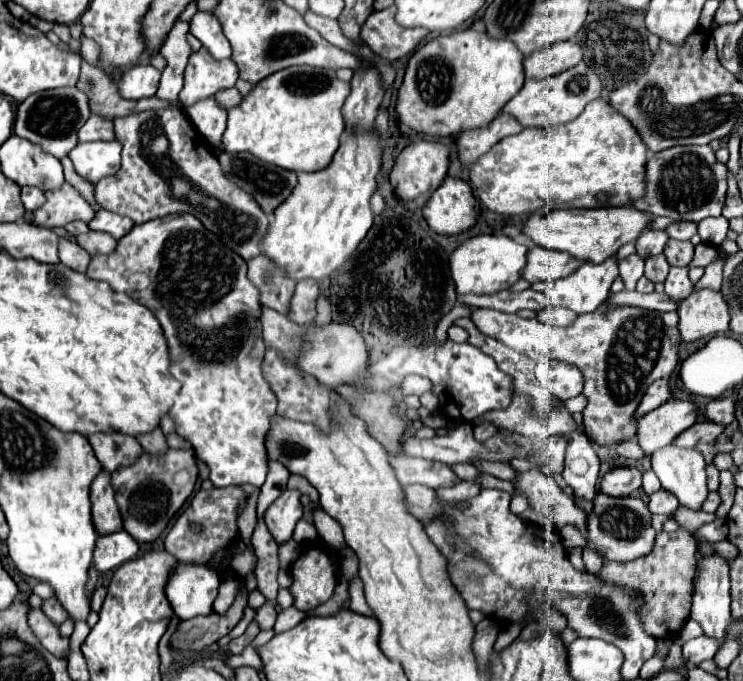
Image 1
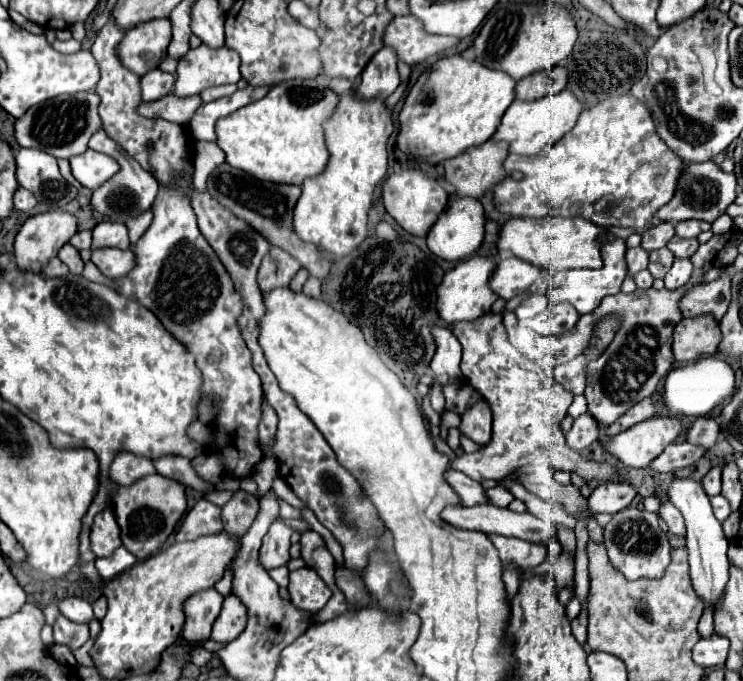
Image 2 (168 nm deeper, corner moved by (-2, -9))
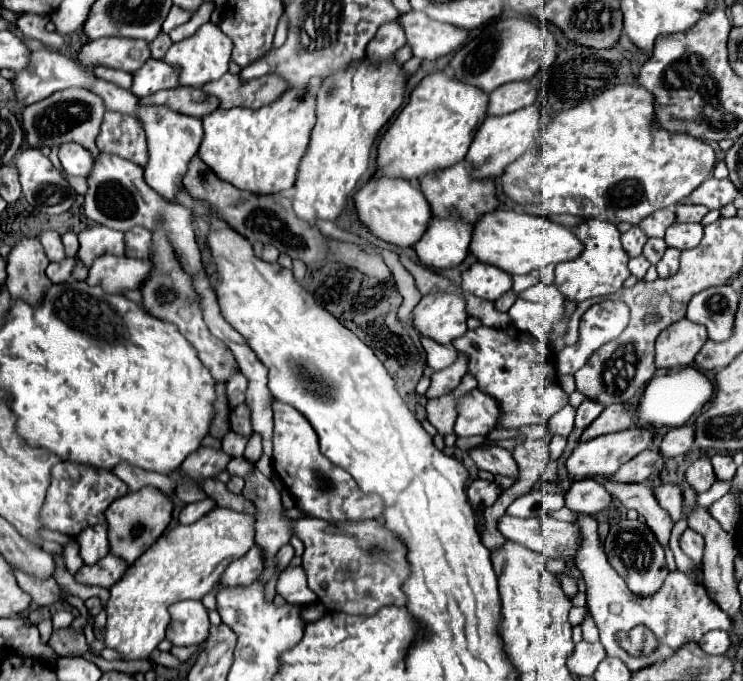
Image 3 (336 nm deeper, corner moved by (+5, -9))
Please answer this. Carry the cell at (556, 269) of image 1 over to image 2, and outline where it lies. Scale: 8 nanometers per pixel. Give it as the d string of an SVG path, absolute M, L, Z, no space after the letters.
M512 256L496 262L496 270L492 272L492 290L496 290L500 298L510 300L528 288L536 288L540 280L542 268Z

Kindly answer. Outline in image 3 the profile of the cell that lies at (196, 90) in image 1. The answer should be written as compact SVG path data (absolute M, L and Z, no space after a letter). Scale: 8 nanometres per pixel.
M207 22L203 24L191 38L173 44L165 56L165 62L173 66L179 74L179 86L193 86L201 88L207 82L219 80L229 70L229 56L231 56L231 42L219 30L219 26Z

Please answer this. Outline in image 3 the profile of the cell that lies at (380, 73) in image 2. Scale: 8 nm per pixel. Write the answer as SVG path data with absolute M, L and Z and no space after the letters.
M389 22L389 26L381 26L373 42L369 42L367 60L371 64L381 64L393 58L403 44L405 44L405 34L401 34L401 26L397 26L397 22Z

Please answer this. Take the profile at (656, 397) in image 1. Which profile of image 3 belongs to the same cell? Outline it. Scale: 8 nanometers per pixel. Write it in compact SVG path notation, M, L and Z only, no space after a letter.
M613 404L613 406L607 406L599 418L593 422L593 426L589 426L581 440L591 440L591 438L597 438L601 434L611 434L611 432L619 432L619 430L625 430L633 426L633 414L631 414L631 408L627 404Z

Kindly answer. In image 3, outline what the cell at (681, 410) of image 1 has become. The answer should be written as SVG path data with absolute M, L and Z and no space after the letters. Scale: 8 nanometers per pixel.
M633 426L621 432L613 432L613 434L605 434L605 436L597 436L589 442L581 442L573 454L567 460L567 470L575 476L575 478L603 478L603 476L611 476L615 474L625 462L629 462L631 458L635 458L637 454L641 454L643 450L647 450L653 444L653 430L651 428L641 428L641 426Z

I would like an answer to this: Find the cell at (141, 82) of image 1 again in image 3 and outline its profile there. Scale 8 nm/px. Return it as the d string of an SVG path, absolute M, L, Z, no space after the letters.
M149 58L145 66L141 66L141 70L133 74L131 92L137 98L145 98L159 90L167 90L175 86L177 86L177 74L173 74L173 70L169 70L169 66L165 66L163 60Z

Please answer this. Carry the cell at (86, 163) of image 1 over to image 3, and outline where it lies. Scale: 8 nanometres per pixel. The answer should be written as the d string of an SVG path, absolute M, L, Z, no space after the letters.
M73 142L59 148L59 160L61 160L65 172L71 176L89 176L91 168L93 168L91 152Z

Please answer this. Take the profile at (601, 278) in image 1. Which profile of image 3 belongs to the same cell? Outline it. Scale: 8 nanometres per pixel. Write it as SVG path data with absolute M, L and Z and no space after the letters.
M587 220L581 226L577 226L573 230L577 234L577 238L585 244L585 250L581 254L581 258L573 260L573 262L563 262L555 268L555 286L559 288L559 292L569 300L569 302L581 302L593 296L605 296L605 294L613 294L617 288L623 286L625 278L629 276L629 268L627 268L627 254L621 248L621 234L615 228L615 224L603 222L603 220Z

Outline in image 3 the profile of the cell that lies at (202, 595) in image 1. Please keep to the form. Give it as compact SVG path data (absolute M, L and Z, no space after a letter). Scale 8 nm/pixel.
M201 600L177 602L177 606L171 610L167 638L173 642L173 646L201 644L209 636L209 626L209 614Z

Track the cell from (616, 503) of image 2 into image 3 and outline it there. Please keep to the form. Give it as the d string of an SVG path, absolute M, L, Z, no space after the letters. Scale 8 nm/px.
M579 480L571 484L569 492L565 494L565 506L579 514L599 514L609 510L613 496L605 490L605 486L597 480Z

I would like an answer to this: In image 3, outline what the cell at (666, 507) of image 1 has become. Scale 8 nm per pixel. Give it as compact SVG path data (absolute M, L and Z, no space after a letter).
M687 528L681 538L679 538L679 546L681 550L693 558L695 562L701 562L701 556L703 556L703 536L691 528Z

